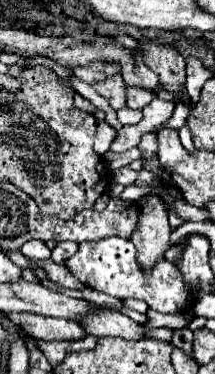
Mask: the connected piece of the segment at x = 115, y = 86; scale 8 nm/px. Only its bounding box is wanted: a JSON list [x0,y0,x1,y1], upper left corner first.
[95,75,127,109]

